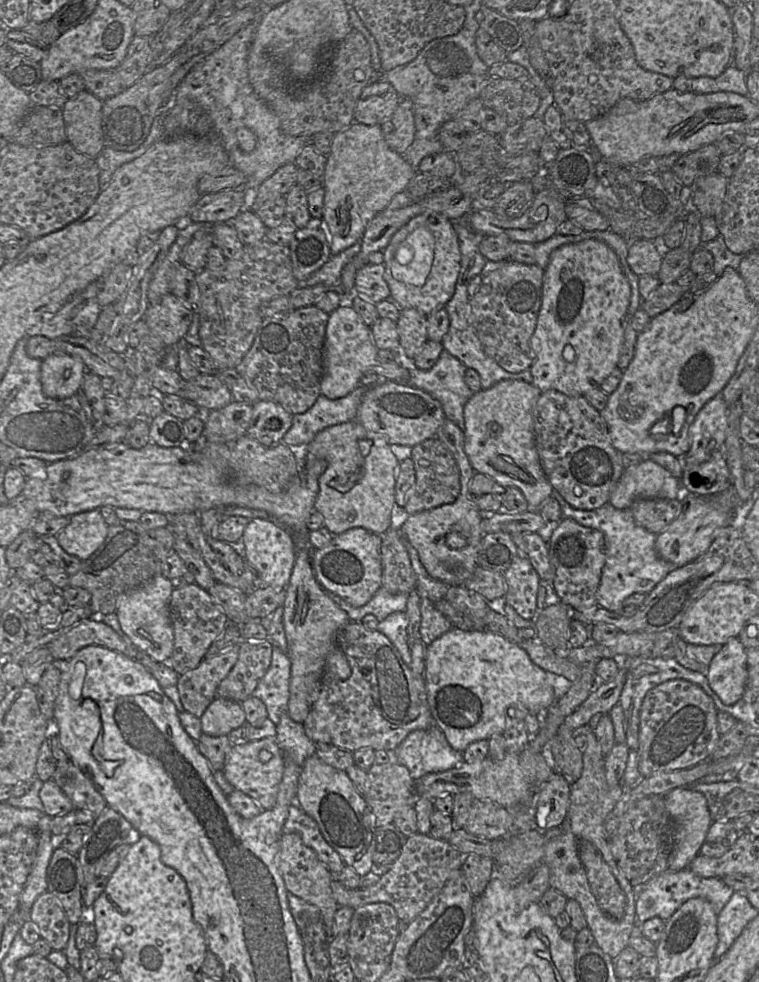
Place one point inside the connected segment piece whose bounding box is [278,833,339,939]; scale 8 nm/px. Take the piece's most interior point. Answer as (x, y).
(304, 875)

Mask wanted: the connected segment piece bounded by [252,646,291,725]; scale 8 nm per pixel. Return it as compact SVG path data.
M274 646L270 666L252 696L263 702L267 718L275 725L279 723L282 714L288 713L290 674L291 660L288 654Z

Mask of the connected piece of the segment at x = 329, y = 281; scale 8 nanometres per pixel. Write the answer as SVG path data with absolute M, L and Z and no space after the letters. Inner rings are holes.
M360 242L345 249L344 251L331 255L330 259L306 281L299 283L298 287L313 287L317 284L324 285L328 290L342 293L342 270L353 257L361 250Z

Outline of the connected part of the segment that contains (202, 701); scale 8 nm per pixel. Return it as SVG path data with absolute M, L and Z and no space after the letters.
M239 644L224 652L204 657L200 664L179 676L177 690L184 711L200 718L216 697L222 680L228 675L238 659Z

